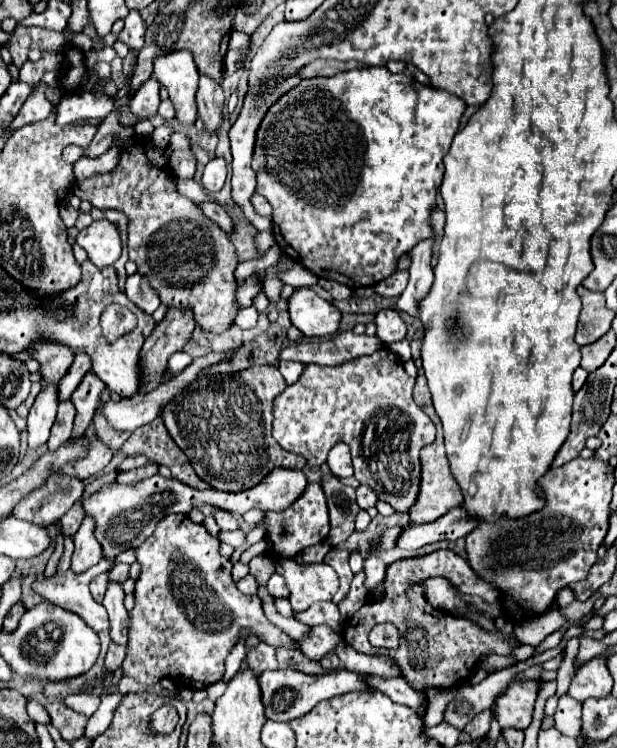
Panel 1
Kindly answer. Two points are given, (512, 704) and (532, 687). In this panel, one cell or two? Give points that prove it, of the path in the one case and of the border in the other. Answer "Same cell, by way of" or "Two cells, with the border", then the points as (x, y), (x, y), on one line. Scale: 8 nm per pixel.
Same cell, by way of (522, 700)

